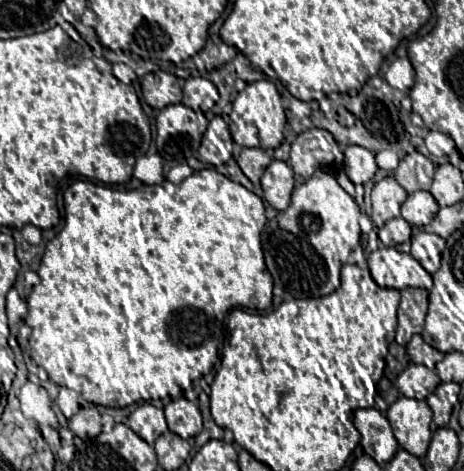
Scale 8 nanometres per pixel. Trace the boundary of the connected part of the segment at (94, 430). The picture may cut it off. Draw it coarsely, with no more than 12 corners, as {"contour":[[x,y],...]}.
{"contour":[[96,406],[80,408],[68,428],[82,440],[102,432]]}

